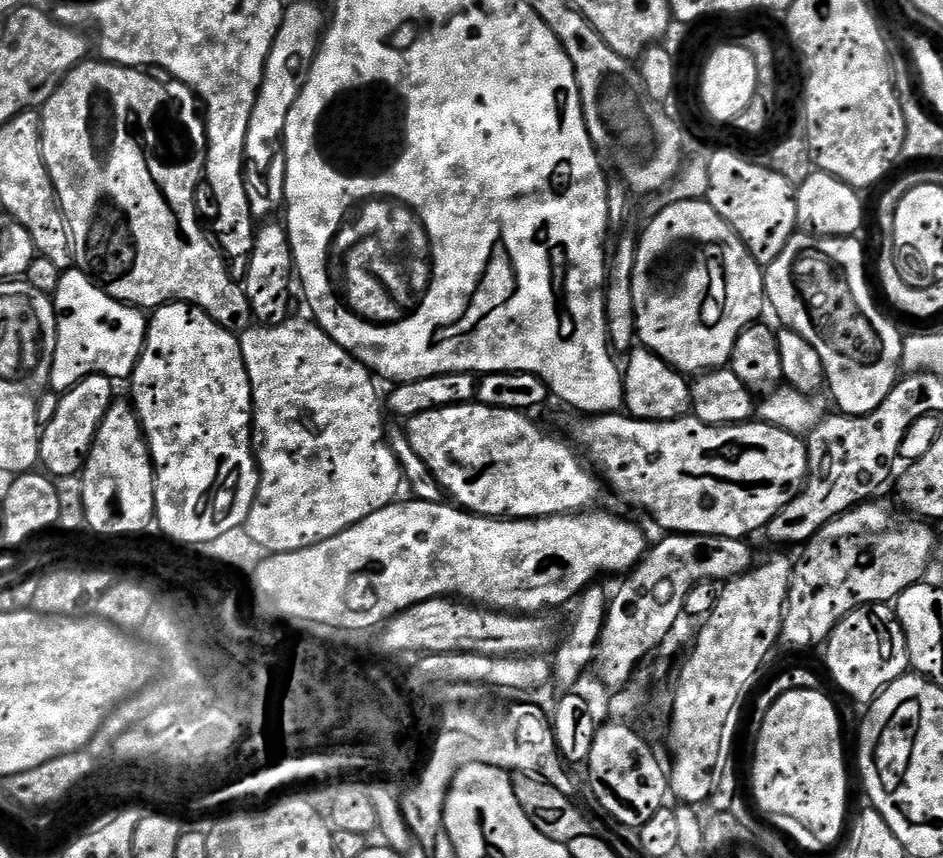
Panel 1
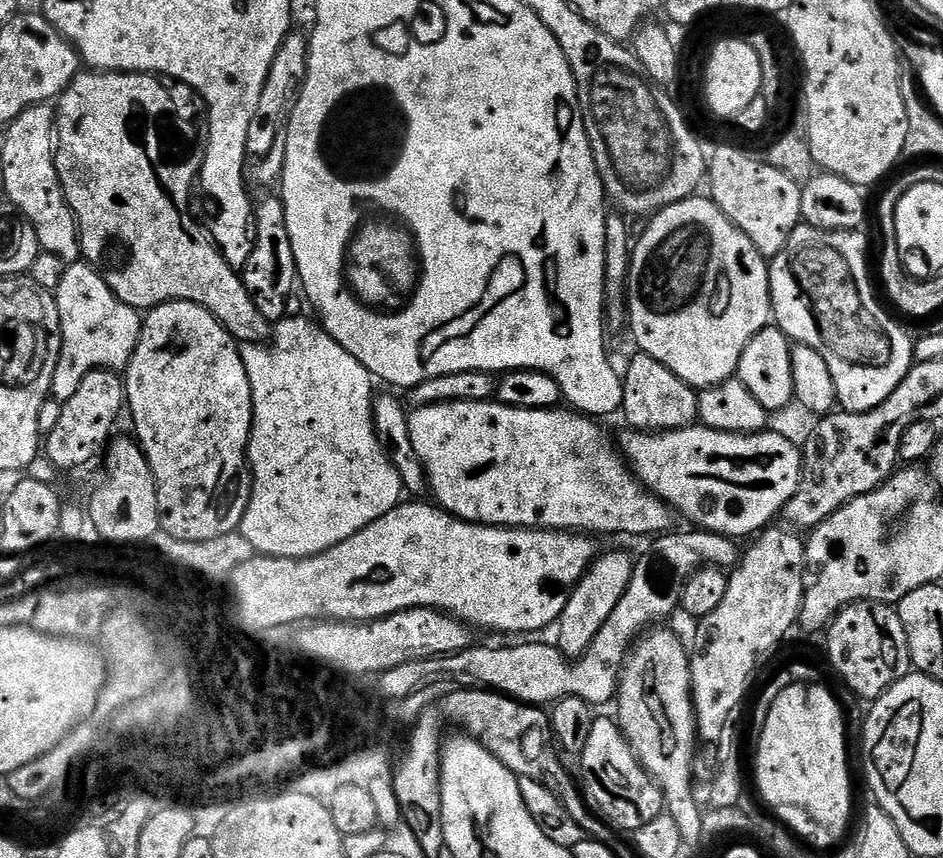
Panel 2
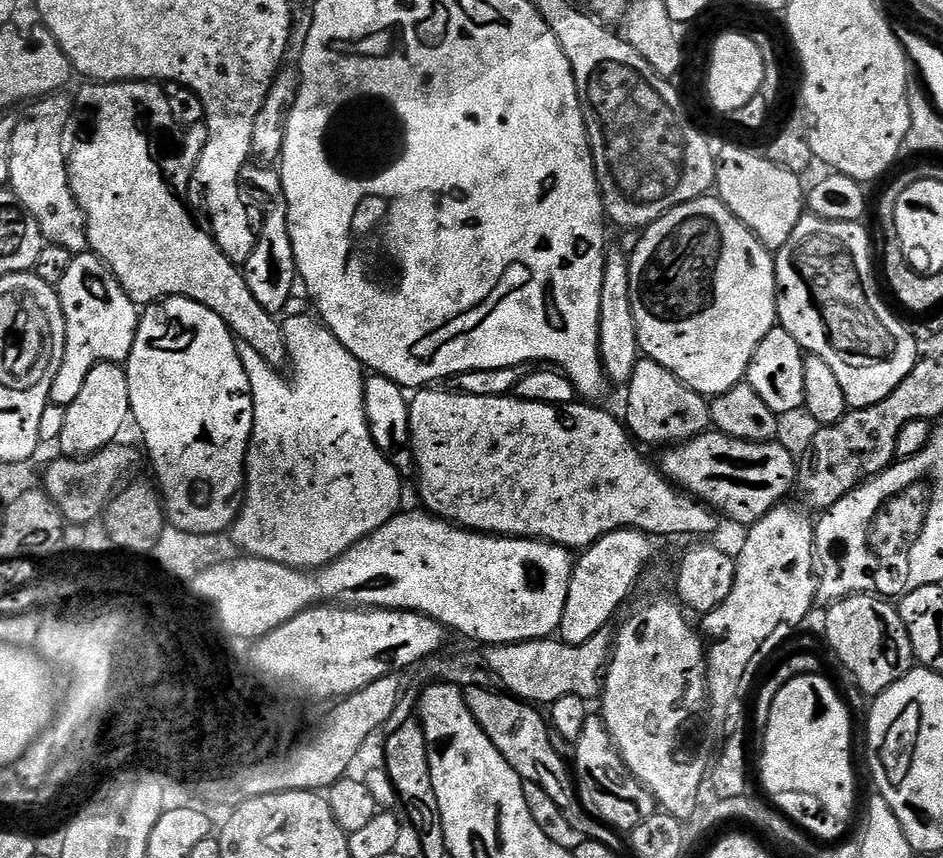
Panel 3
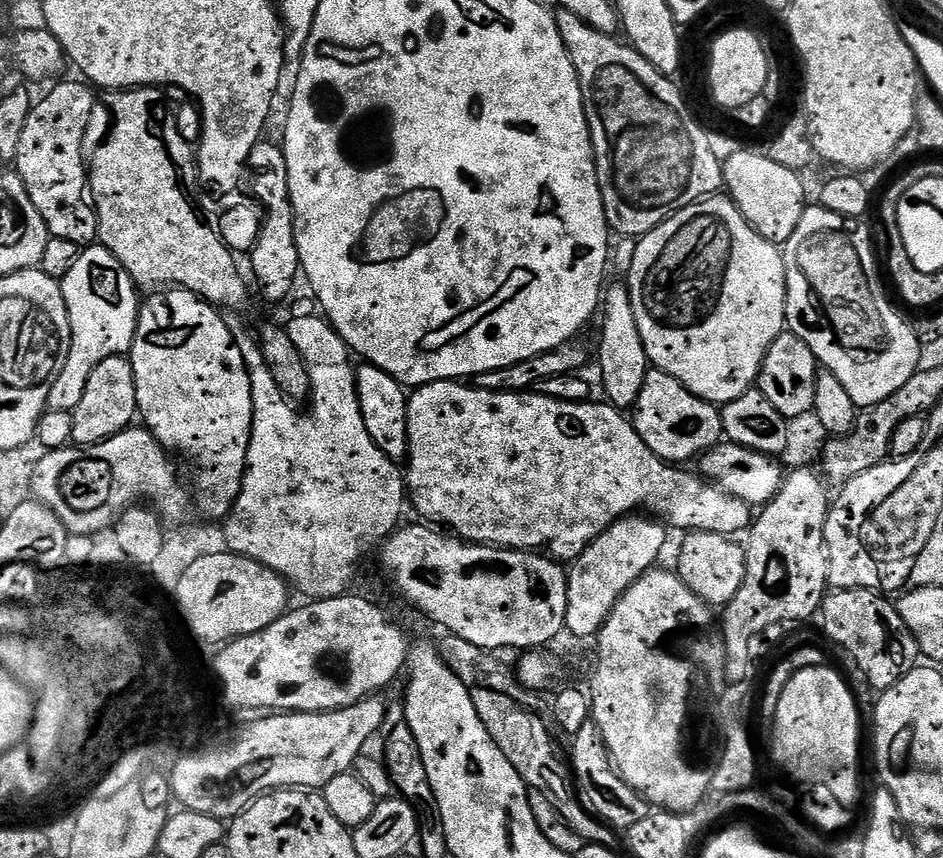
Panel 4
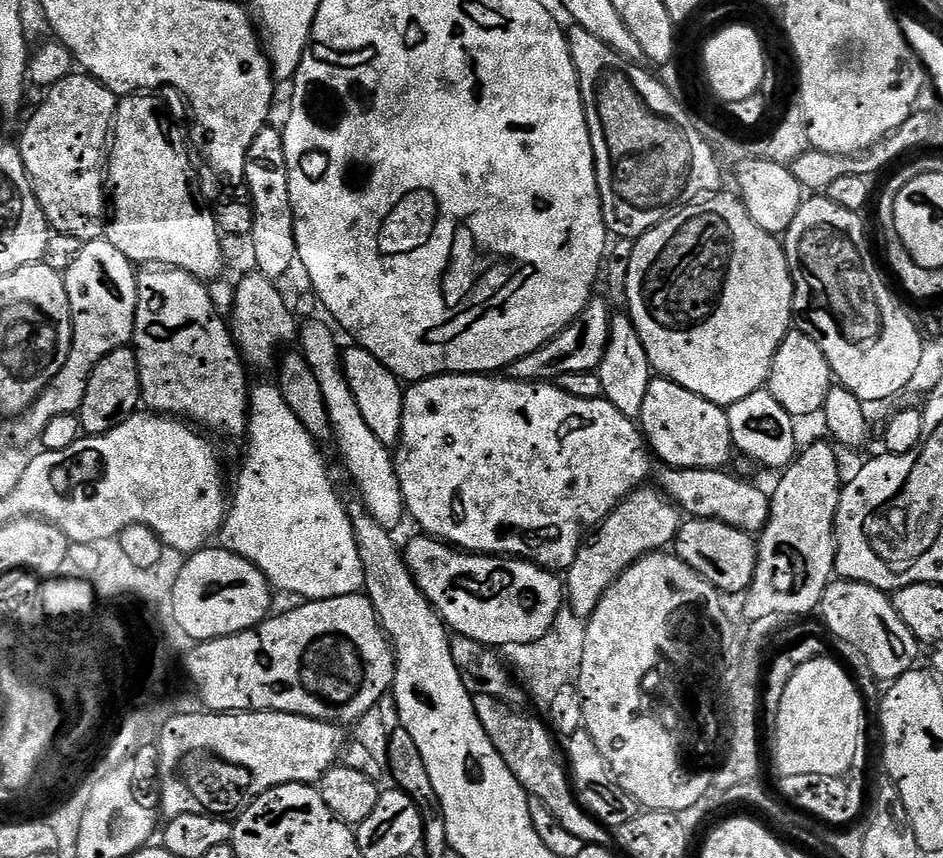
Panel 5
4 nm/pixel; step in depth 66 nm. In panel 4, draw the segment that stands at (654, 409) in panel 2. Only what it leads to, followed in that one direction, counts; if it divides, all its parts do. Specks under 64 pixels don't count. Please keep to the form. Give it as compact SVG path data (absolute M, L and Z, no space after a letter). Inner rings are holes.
M652 368L646 374L646 380L642 382L642 392L638 394L638 402L634 409L634 423L642 442L646 442L646 446L650 446L650 450L654 450L654 454L658 454L658 458L680 466L688 462L684 460L693 459L692 461L695 461L708 449L715 448L717 444L721 443L724 436L724 423L720 413L721 409L717 405L698 398L693 392L686 390L686 386L682 386L682 382L670 378L670 374L666 374L661 368Z

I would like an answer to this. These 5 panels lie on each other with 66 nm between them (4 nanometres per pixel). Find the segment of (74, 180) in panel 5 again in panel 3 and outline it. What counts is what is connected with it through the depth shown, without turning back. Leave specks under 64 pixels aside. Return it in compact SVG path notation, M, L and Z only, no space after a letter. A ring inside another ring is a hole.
M53 94L27 105L28 113L16 121L14 138L10 142L10 178L8 184L13 194L20 199L20 205L38 222L40 233L47 243L63 246L74 254L84 254L89 251L88 227L84 212L72 193L68 177L68 158L64 148L64 131L68 128L68 119L72 116L72 104L64 94Z

